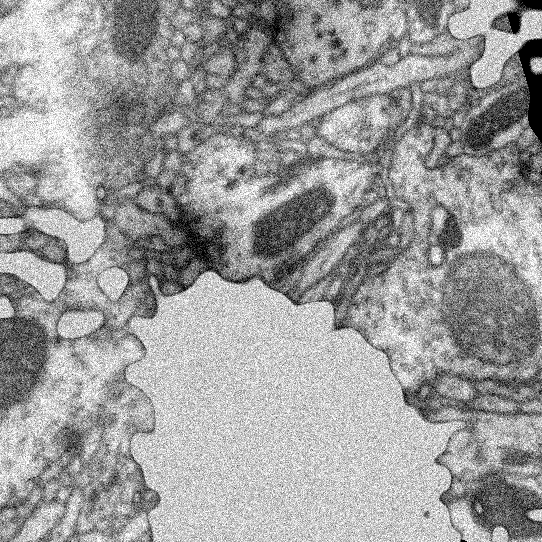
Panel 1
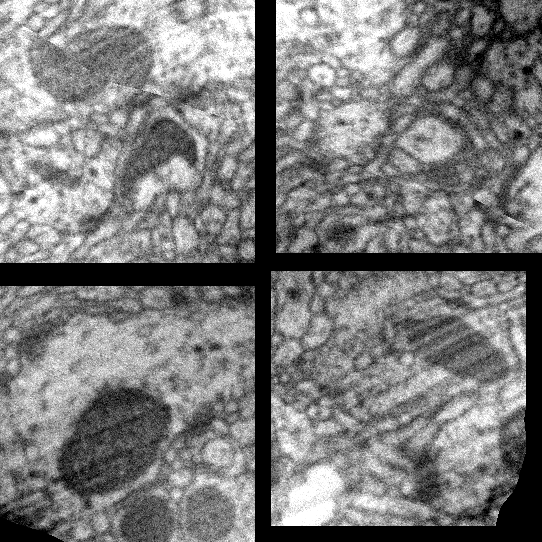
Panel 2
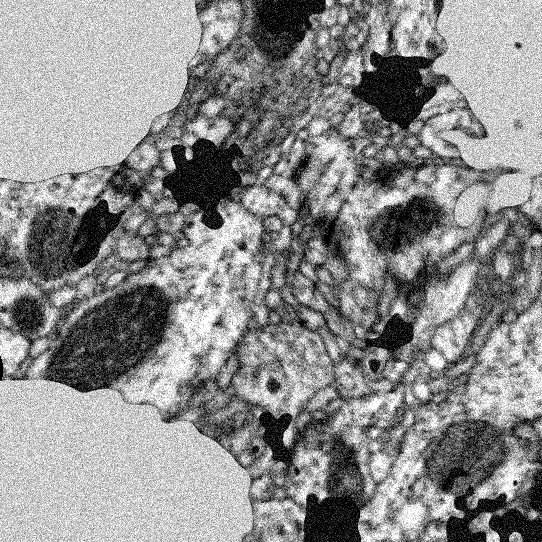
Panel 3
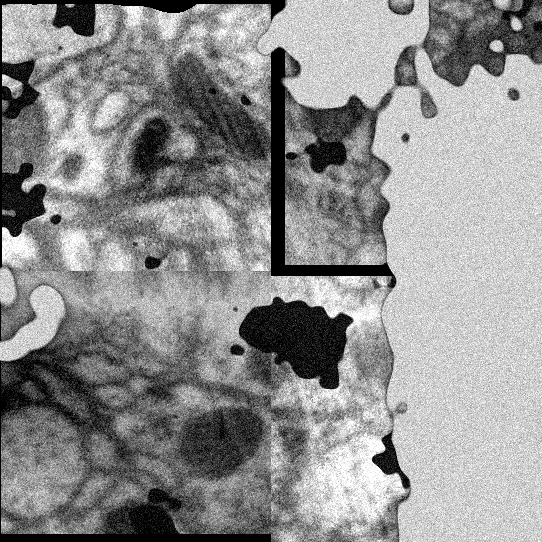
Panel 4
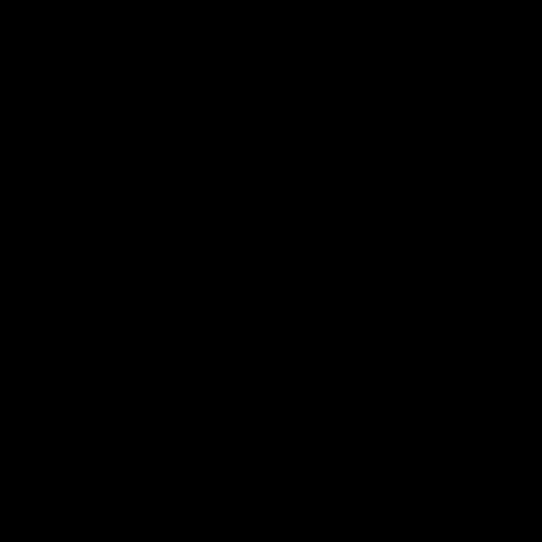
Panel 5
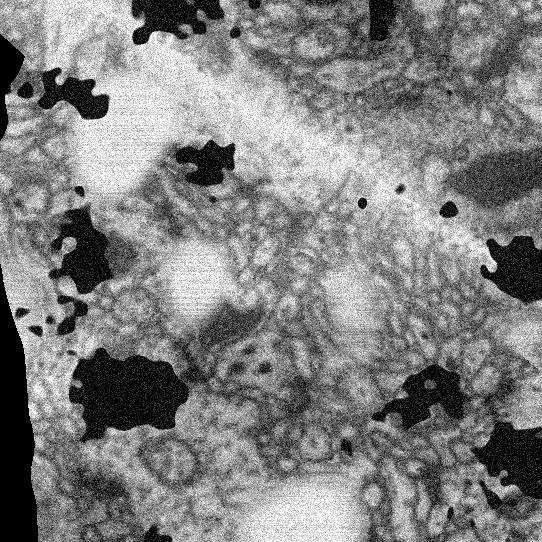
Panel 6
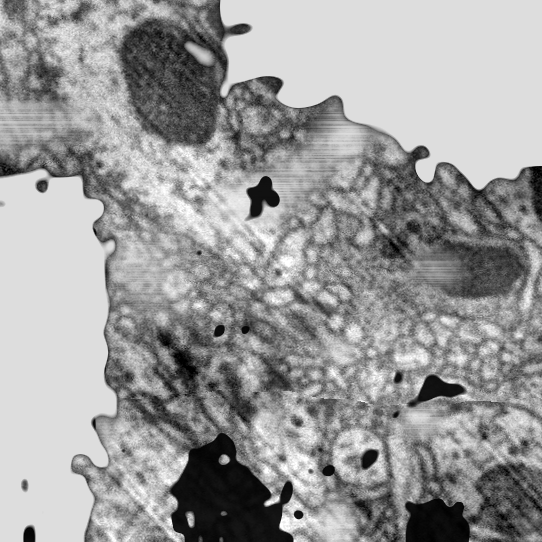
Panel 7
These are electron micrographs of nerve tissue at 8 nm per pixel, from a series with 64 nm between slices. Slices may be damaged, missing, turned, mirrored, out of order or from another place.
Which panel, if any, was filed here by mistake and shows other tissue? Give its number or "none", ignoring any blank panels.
4

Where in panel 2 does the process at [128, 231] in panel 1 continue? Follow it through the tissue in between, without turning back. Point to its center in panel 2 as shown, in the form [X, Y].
[299, 275]

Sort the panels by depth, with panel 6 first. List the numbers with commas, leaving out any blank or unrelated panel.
6, 2, 7, 3, 1

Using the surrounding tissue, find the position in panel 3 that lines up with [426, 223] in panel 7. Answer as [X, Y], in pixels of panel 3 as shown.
[231, 65]

